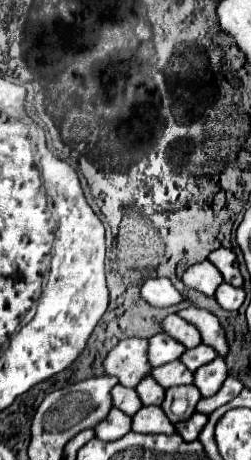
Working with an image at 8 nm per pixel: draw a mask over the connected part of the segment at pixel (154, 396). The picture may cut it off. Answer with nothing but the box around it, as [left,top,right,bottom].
[137,375,165,405]

